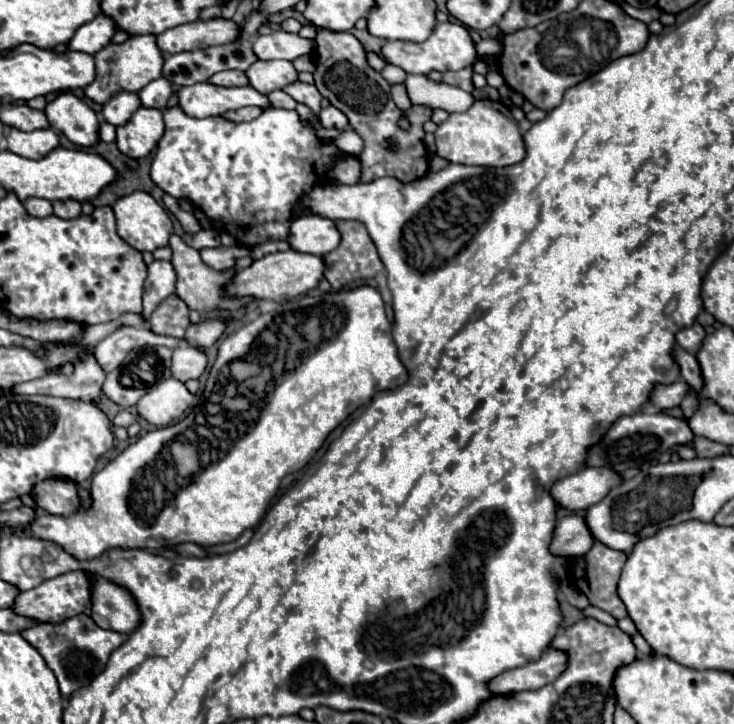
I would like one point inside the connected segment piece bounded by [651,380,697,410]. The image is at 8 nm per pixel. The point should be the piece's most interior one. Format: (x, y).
(663, 396)

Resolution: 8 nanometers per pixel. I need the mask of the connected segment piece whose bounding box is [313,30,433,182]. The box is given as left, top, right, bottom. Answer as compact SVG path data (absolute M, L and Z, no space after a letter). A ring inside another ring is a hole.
M319 30L317 34L317 52L315 52L315 86L333 106L337 106L347 118L351 128L363 138L365 148L359 156L361 160L361 182L373 182L383 176L395 176L401 182L411 182L427 174L427 150L423 144L425 130L423 122L427 122L433 114L427 106L411 106L409 110L399 110L391 98L389 82L375 72L365 60L363 44L349 32L333 32ZM407 116L411 122L409 130L401 130L397 120ZM389 144L395 144L391 148Z

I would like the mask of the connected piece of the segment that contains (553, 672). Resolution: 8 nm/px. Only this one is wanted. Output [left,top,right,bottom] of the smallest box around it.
[489,646,567,694]

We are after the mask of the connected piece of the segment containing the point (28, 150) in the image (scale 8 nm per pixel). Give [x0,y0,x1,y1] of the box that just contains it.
[7,128,59,160]

